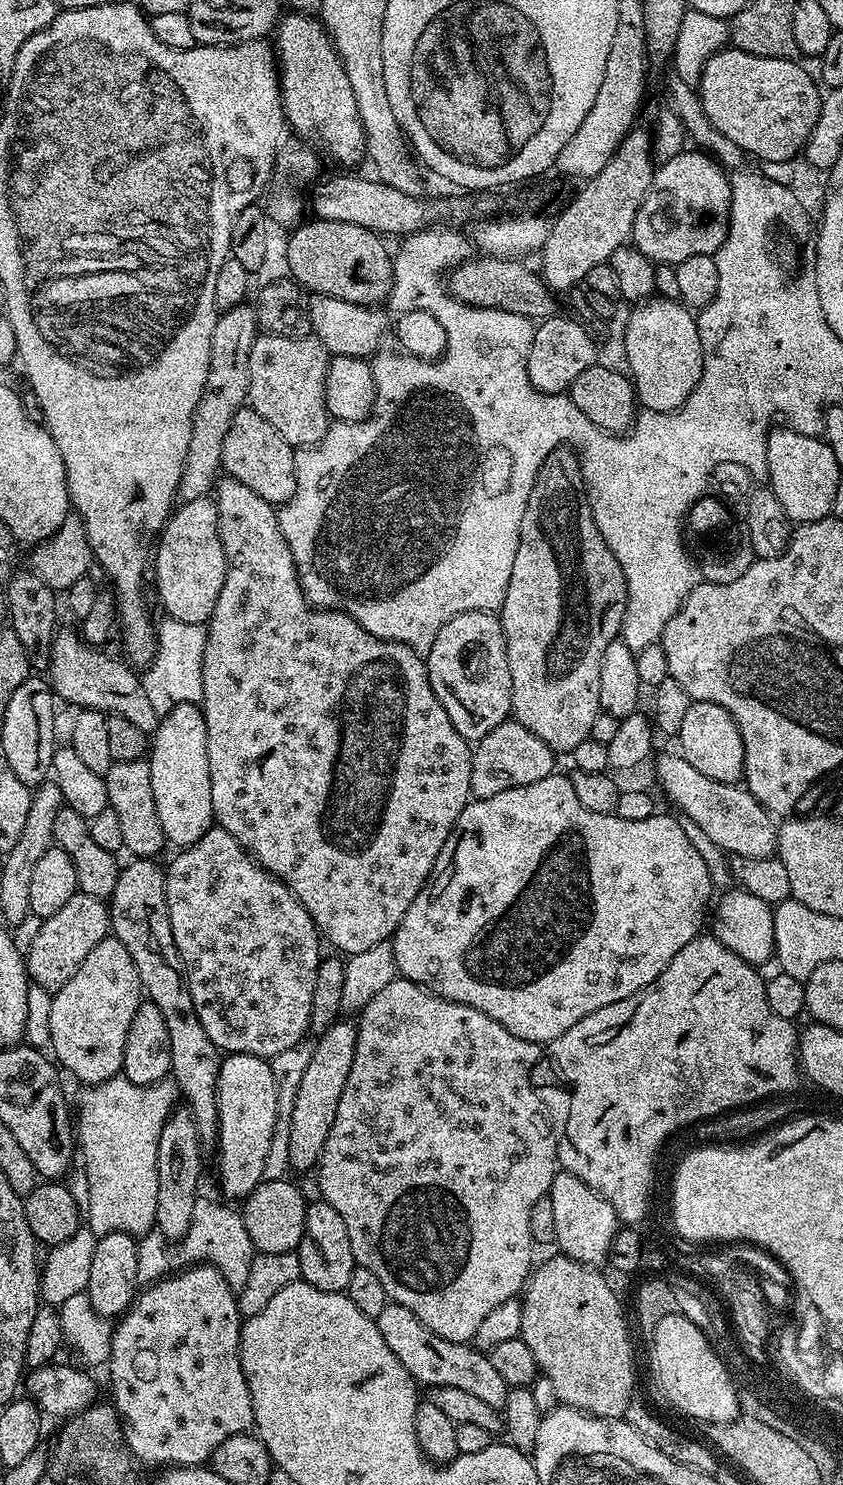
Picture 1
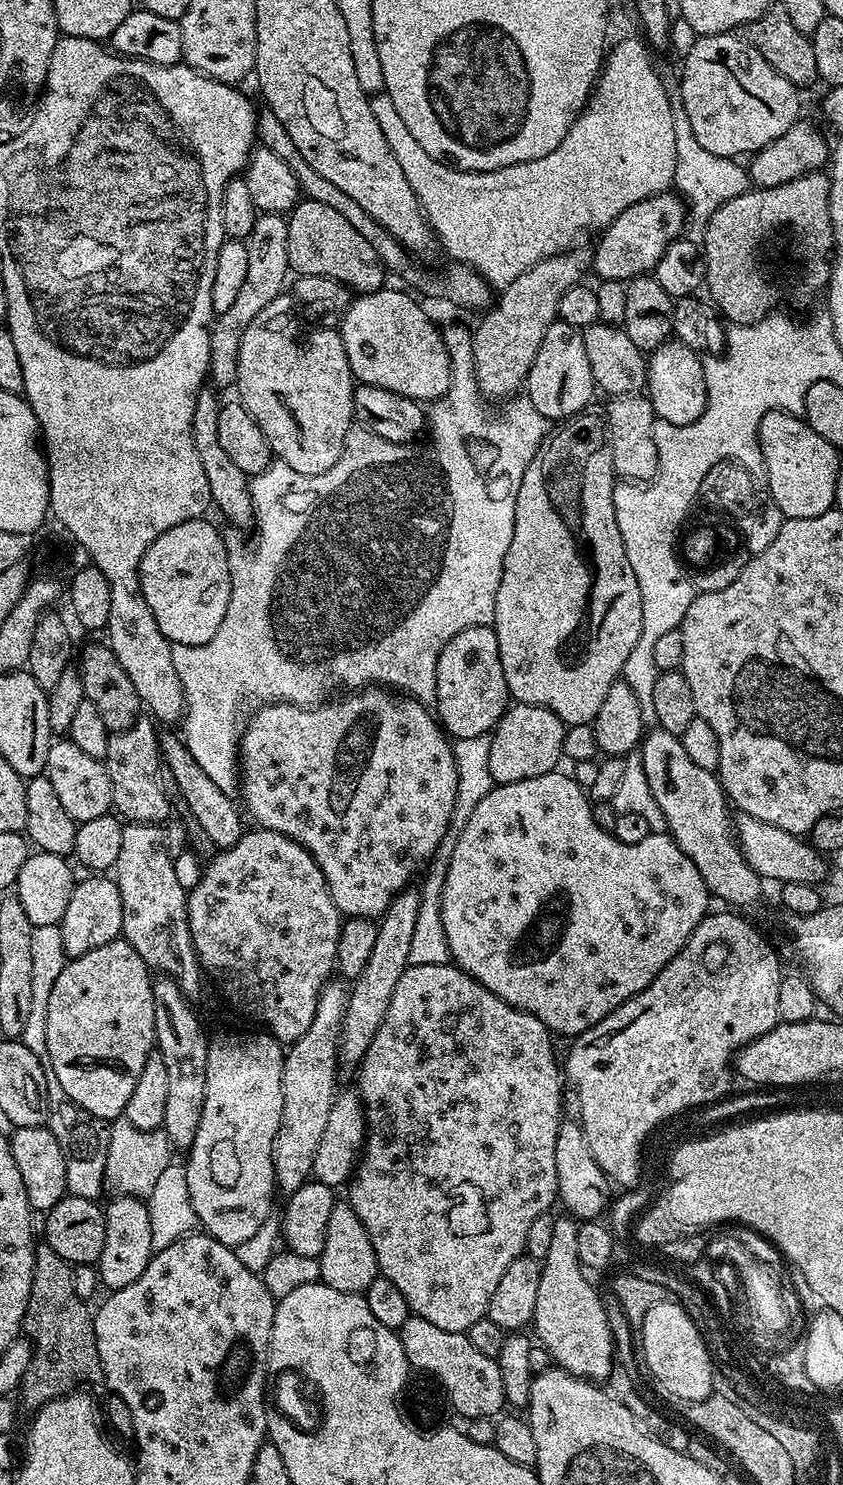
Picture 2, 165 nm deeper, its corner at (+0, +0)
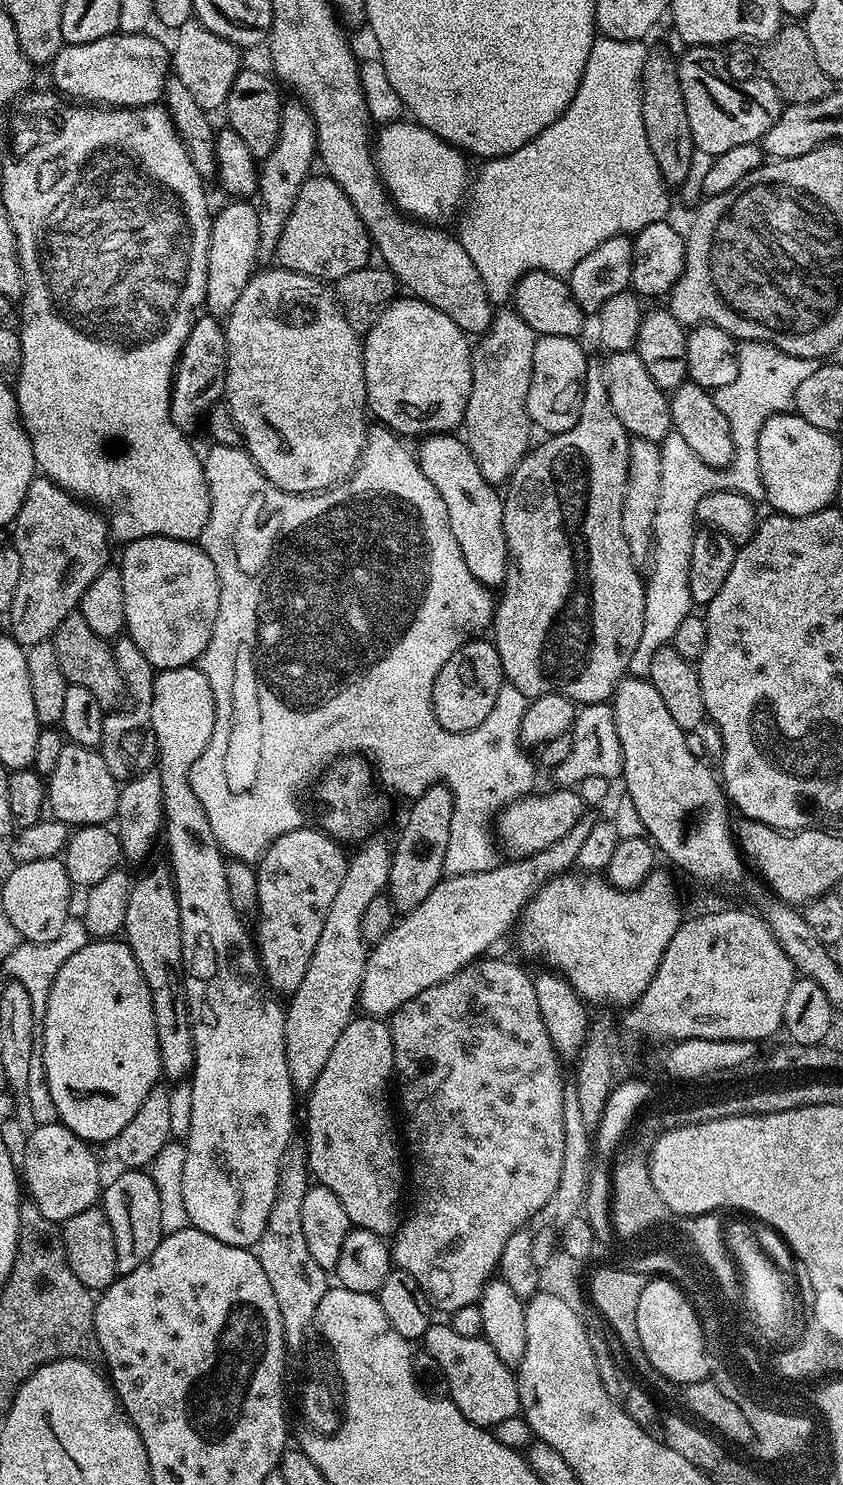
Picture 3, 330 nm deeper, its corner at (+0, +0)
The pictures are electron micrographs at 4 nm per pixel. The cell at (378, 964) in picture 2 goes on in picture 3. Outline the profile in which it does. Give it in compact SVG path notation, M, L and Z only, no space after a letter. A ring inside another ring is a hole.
M438 783L415 797L404 820L404 829L394 839L390 878L386 889L397 913L413 912L428 897L430 890L444 879L446 846L450 843L450 822L454 818L454 794Z

